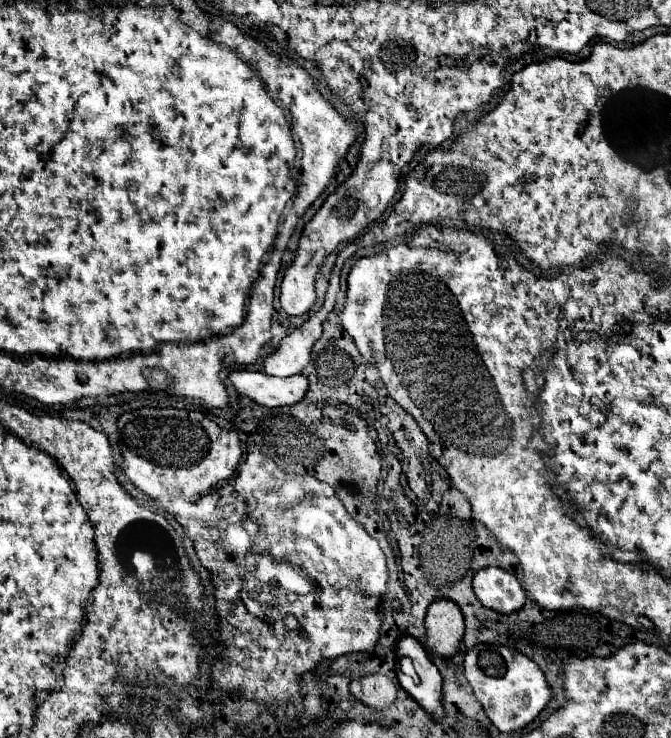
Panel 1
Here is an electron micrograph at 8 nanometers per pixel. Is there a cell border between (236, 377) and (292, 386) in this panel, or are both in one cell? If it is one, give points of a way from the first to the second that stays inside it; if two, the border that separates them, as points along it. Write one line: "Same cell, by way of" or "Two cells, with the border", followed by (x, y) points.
Same cell, by way of (267, 383)

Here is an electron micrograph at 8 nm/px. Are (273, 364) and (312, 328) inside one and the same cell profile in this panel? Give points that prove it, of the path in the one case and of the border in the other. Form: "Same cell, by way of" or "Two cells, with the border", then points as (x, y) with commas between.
Same cell, by way of (287, 357)

